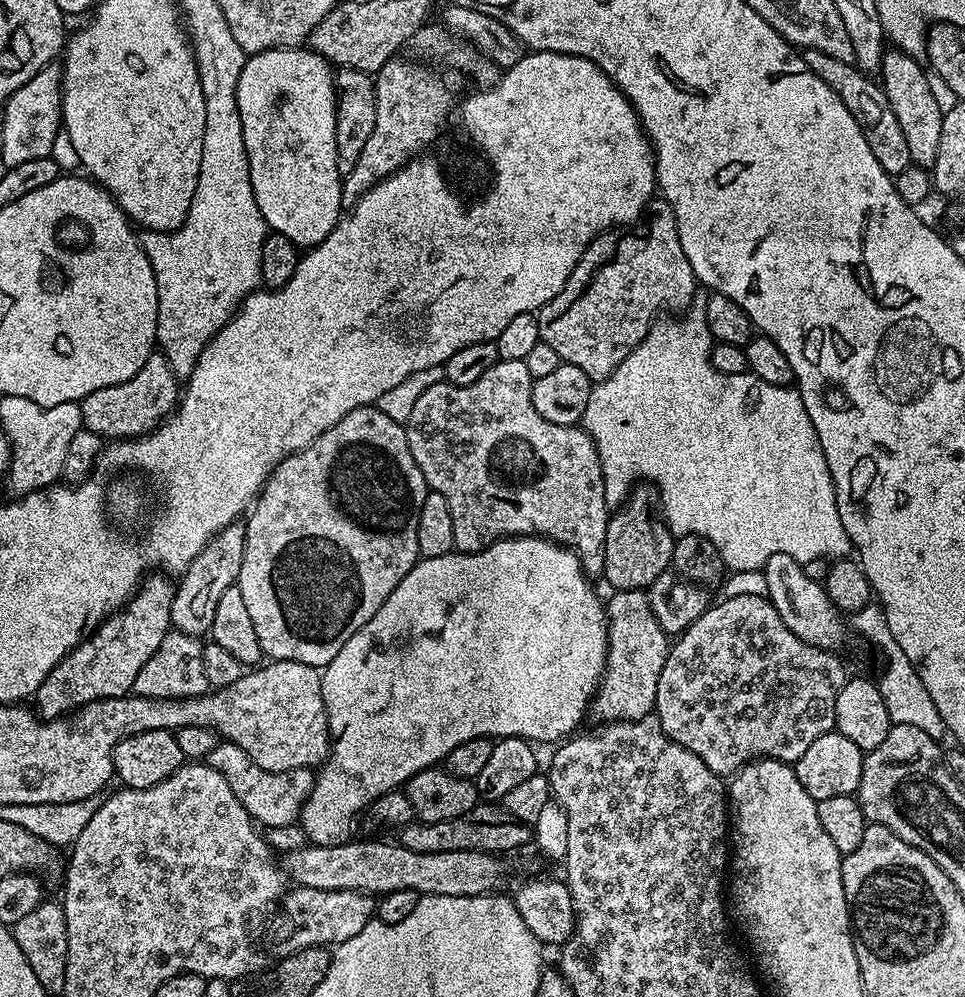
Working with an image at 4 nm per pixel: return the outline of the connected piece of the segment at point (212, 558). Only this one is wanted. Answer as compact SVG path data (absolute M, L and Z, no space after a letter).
M237 522L217 532L211 542L202 550L202 554L198 554L198 558L194 558L194 562L190 562L188 569L179 577L180 584L178 580L175 585L176 593L172 599L172 628L175 631L185 632L188 636L197 638L203 637L203 632L204 635L211 633L214 614L218 611L218 598L222 598L222 594L226 594L226 590L233 587L240 579L243 553L244 524Z

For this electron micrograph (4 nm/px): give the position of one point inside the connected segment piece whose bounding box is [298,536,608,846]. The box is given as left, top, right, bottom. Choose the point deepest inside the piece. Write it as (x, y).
(511, 640)

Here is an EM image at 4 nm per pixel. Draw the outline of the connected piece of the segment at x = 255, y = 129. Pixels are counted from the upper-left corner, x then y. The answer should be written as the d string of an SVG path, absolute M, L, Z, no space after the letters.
M311 47L271 48L265 52L253 52L247 57L242 66L242 74L238 78L238 118L242 118L242 142L246 142L246 158L250 162L250 186L254 186L254 202L258 202L258 210L262 210L262 218L271 231L286 234L290 242L301 249L313 248L322 243L334 230L334 226L342 215L342 177L338 170L336 157L336 86L334 72L327 60L313 52Z

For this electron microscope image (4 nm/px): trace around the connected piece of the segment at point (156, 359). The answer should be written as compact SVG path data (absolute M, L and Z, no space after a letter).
M154 354L148 359L146 366L135 369L126 382L94 390L94 394L79 401L79 406L84 419L83 427L101 438L109 436L107 439L115 442L148 435L164 423L177 403L178 378L172 373L167 358L162 354Z

